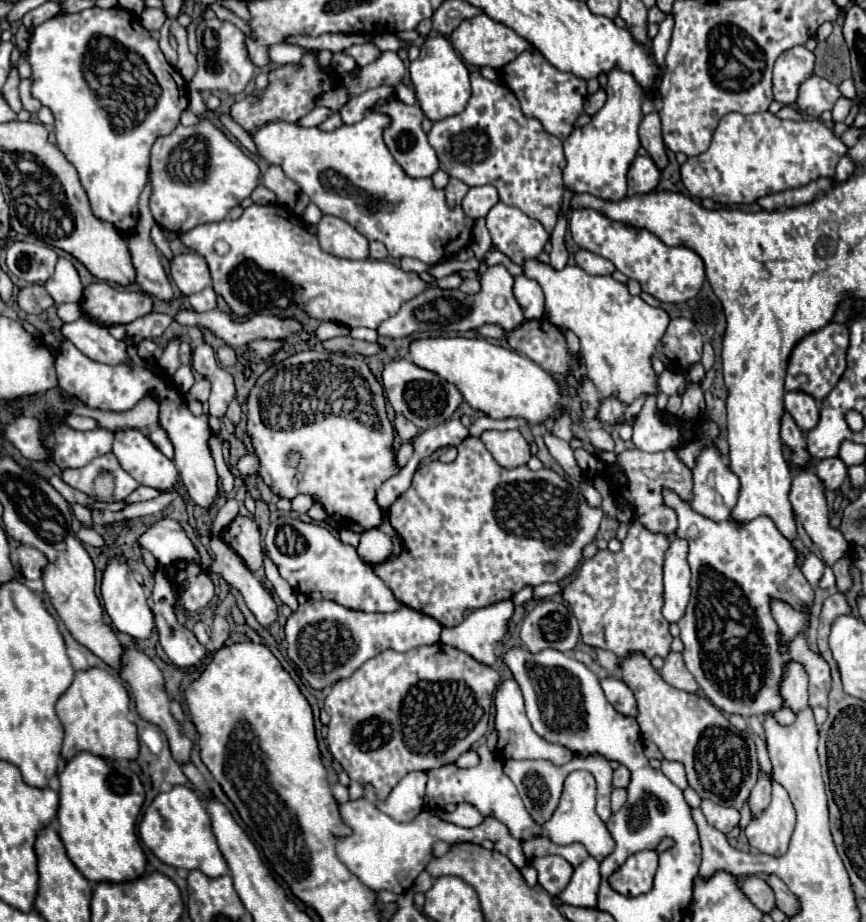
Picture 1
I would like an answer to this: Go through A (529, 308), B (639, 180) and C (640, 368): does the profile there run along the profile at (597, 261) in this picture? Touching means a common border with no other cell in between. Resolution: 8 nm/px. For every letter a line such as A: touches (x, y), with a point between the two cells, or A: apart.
A: apart
B: apart
C: touches (588, 272)

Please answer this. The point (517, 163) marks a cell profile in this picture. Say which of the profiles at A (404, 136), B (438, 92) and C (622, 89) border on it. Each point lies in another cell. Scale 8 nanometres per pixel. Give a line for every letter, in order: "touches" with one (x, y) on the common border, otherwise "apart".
A: touches (434, 150)
B: touches (466, 104)
C: touches (564, 166)

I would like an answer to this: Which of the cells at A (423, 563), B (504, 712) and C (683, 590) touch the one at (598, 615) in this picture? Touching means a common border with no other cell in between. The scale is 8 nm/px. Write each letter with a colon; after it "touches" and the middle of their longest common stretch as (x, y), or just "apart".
A: touches (575, 570)
B: apart
C: touches (663, 583)

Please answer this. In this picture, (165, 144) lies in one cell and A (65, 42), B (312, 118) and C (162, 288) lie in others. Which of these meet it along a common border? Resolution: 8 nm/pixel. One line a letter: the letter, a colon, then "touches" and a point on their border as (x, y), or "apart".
A: touches (151, 149)
B: apart
C: touches (148, 203)

